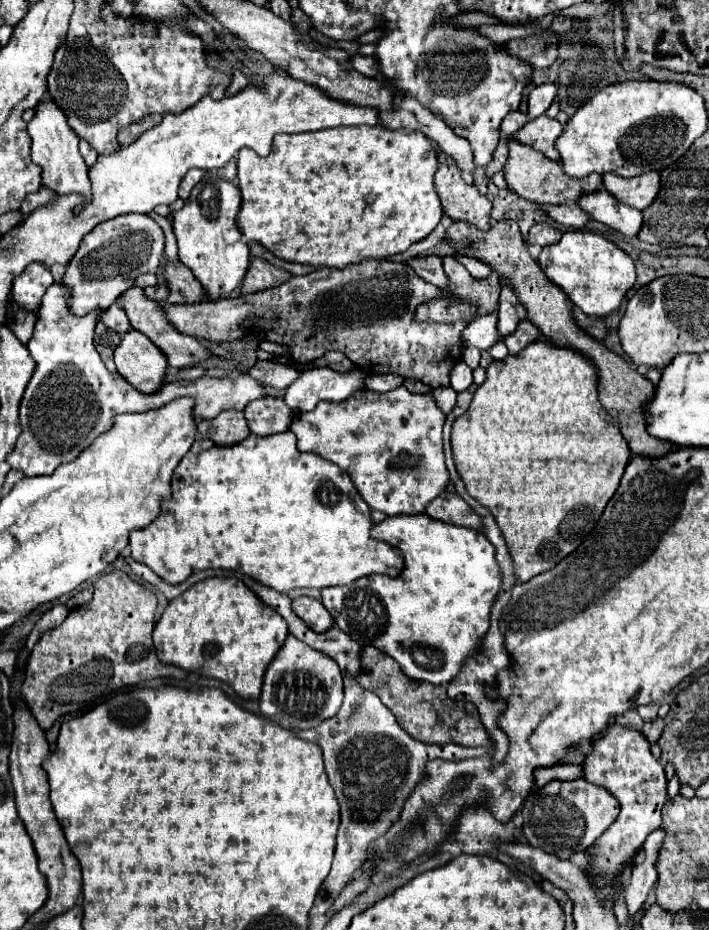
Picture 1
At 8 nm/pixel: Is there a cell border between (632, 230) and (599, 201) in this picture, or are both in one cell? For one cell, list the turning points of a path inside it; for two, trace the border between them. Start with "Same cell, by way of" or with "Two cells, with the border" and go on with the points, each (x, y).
Same cell, by way of (608, 215)

